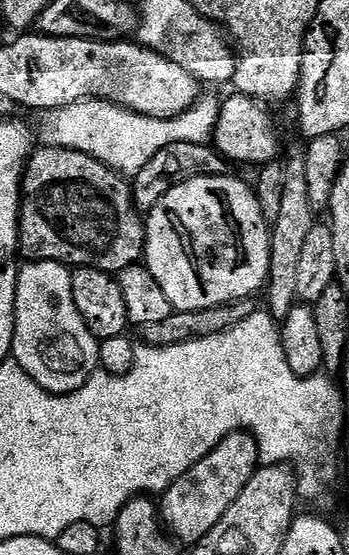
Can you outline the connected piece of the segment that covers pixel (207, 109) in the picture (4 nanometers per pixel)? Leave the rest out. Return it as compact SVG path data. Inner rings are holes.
M200 96L195 106L174 115L152 115L123 109L107 101L81 101L44 114L39 139L43 145L79 150L105 163L124 176L133 177L169 143L207 143L212 140L219 119L220 98Z

